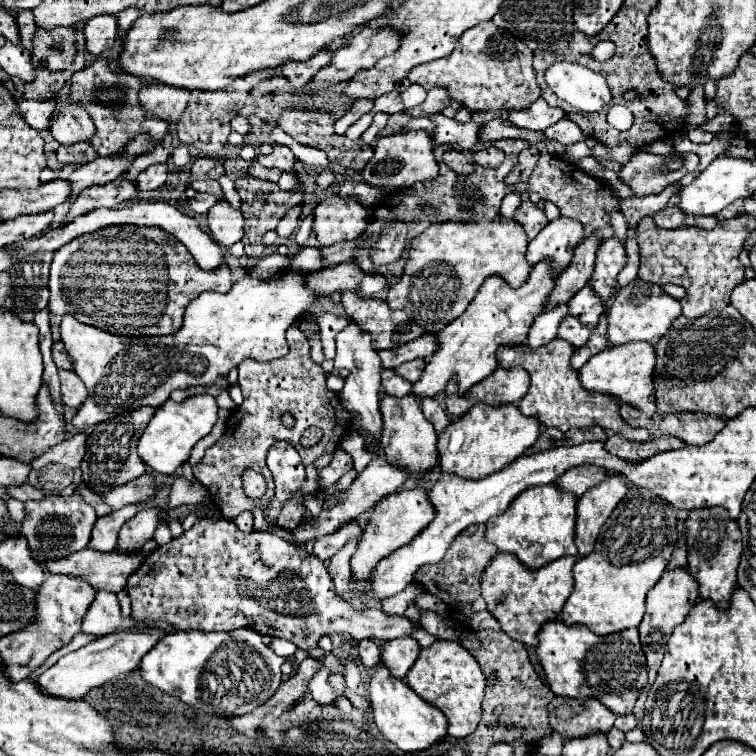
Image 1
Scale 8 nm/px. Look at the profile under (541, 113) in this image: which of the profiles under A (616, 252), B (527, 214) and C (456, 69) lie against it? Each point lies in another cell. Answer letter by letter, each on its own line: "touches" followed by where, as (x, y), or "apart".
A: apart
B: apart
C: touches (526, 108)

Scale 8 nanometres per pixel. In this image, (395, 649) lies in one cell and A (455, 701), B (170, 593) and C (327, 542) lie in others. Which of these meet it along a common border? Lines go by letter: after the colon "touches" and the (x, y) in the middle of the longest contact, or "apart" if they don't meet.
A: touches (412, 664)
B: touches (397, 637)
C: apart

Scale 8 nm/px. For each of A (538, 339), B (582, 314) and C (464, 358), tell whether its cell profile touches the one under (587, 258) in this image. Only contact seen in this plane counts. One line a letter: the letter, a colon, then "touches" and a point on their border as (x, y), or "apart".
A: touches (556, 306)
B: touches (575, 293)
C: touches (550, 293)

